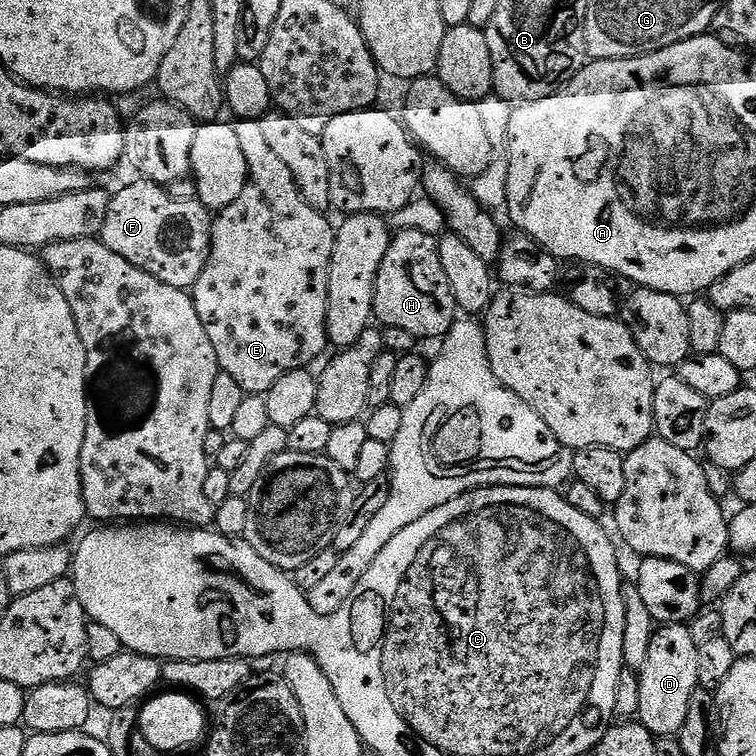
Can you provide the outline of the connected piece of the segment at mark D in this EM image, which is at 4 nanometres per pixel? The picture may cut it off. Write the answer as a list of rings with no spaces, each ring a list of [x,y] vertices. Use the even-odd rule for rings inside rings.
[[[665,624],[657,627],[650,642],[646,666],[638,670],[638,722],[657,738],[679,737],[686,716],[690,714],[690,698],[700,687],[700,644],[688,624]]]

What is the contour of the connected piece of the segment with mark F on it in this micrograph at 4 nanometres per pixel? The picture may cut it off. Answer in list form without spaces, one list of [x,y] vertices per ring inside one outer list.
[[[136,178],[133,181],[133,184],[126,185],[120,193],[112,196],[110,210],[106,210],[106,222],[98,238],[110,250],[114,250],[114,254],[126,258],[130,266],[146,270],[146,274],[158,278],[158,282],[166,286],[191,290],[198,282],[202,270],[206,270],[206,262],[210,258],[213,213],[195,198],[179,200],[168,193],[171,191],[167,187],[143,178]]]

